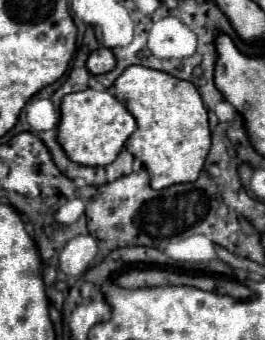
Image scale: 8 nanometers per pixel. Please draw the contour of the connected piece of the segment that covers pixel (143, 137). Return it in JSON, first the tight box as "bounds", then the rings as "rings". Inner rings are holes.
{"bounds":[112,66,210,190],"rings":[[[128,66],[114,82],[112,94],[122,104],[126,102],[126,108],[136,118],[138,128],[128,138],[126,148],[146,166],[150,186],[162,190],[172,184],[194,182],[210,150],[208,112],[194,84],[146,66]]]}

